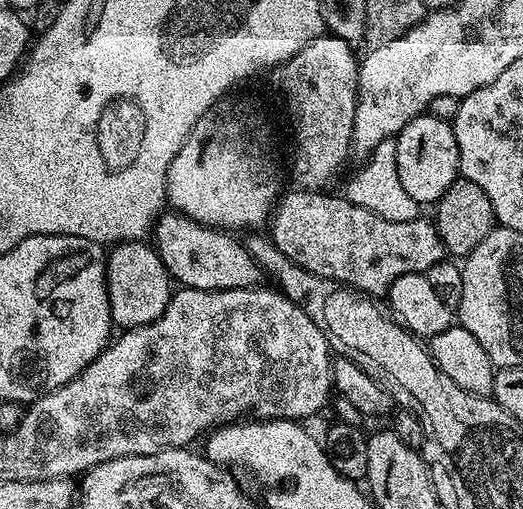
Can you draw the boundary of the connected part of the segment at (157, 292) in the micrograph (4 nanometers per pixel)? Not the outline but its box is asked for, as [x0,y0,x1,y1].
[106,242,172,328]

